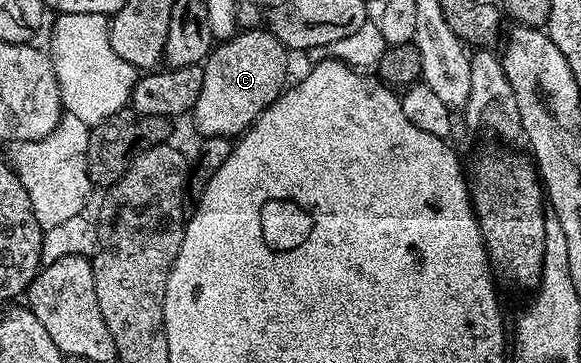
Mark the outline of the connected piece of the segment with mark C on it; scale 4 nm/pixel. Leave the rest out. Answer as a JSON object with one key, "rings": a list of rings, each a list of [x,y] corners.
{"rings":[[[269,29],[242,30],[235,33],[234,37],[219,41],[206,55],[202,66],[204,84],[200,87],[200,96],[196,99],[192,111],[194,126],[199,130],[201,137],[237,139],[249,130],[251,124],[263,114],[274,101],[287,89],[286,82],[286,57],[288,51],[285,46],[276,40],[276,36]]]}

